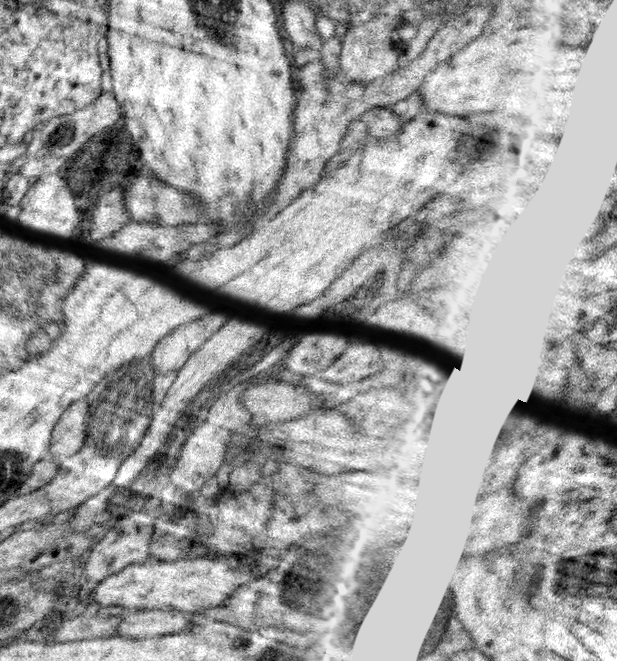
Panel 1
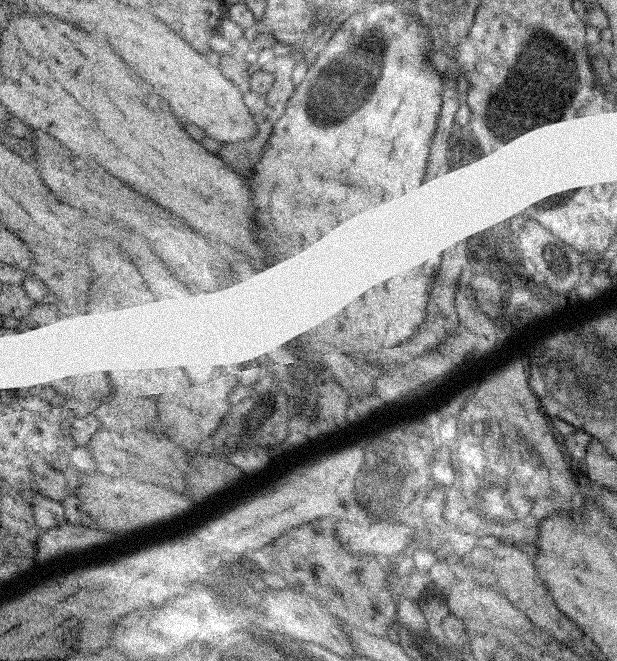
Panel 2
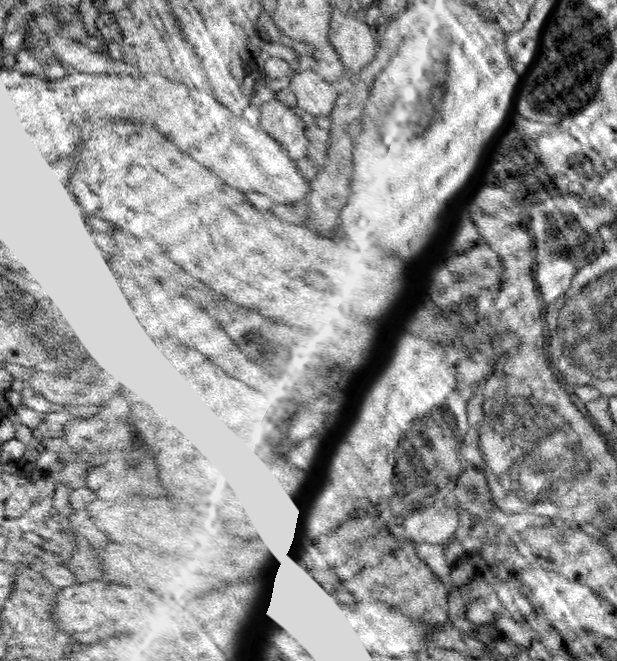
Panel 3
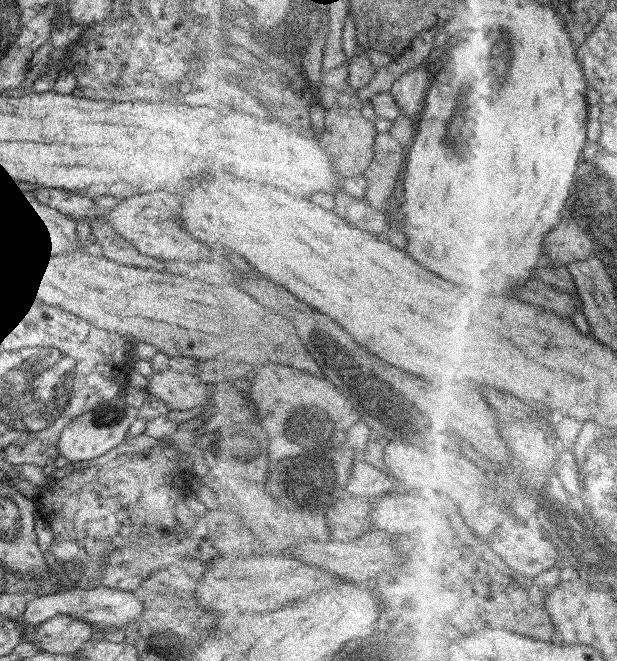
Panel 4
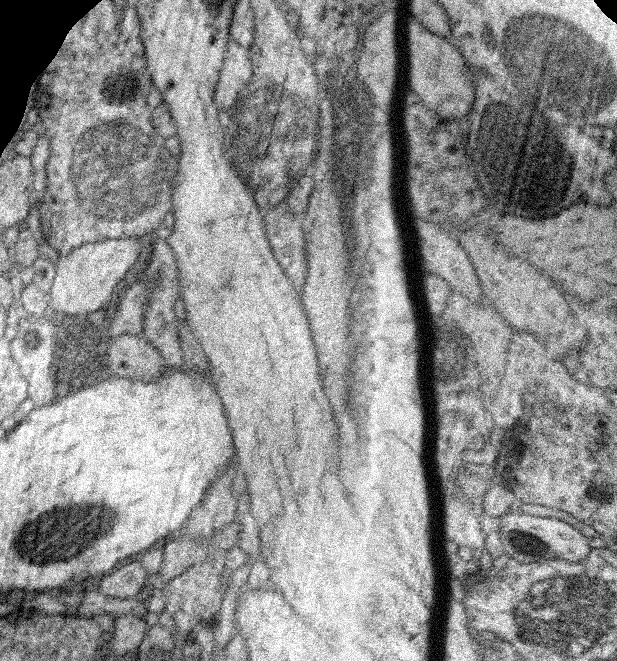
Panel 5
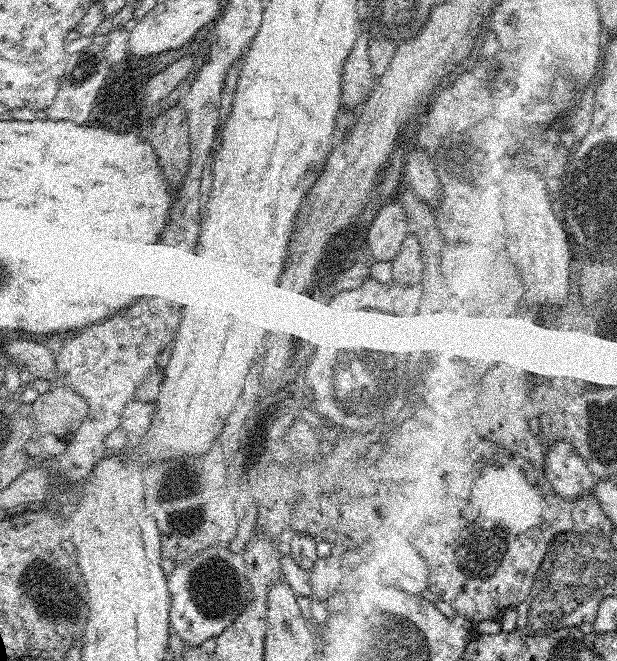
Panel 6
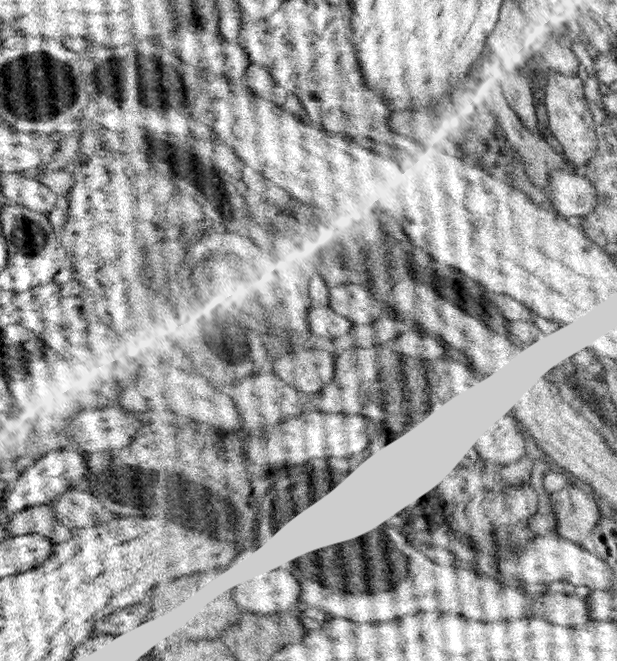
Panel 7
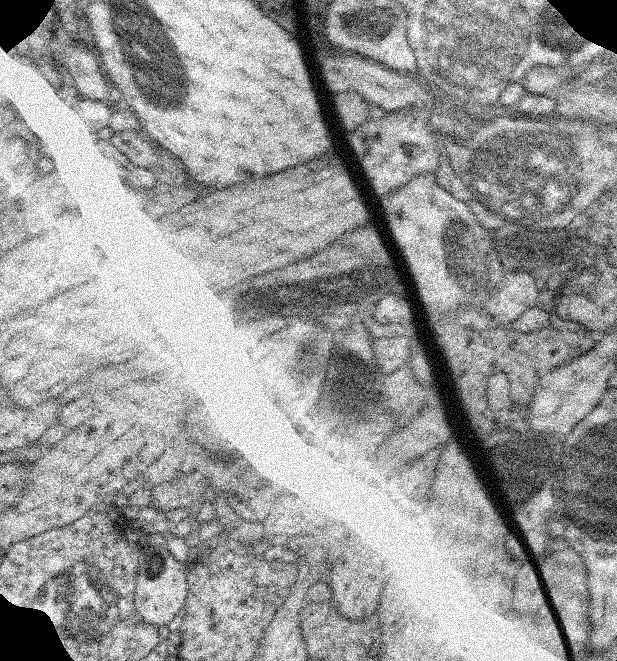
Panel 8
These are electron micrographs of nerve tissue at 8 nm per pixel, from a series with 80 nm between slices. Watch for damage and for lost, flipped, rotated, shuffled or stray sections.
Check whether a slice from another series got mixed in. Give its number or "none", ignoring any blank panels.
none

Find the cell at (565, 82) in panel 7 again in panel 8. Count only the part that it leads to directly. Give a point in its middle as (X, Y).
(364, 18)

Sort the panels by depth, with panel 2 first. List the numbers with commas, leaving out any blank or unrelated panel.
2, 3, 8, 4, 5, 1, 6, 7

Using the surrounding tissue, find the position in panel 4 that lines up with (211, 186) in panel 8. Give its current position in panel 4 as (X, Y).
(390, 237)

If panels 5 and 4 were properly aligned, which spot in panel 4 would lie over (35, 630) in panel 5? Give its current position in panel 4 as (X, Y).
(433, 2)

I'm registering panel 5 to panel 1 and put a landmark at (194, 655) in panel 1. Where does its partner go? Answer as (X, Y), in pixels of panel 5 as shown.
(469, 2)

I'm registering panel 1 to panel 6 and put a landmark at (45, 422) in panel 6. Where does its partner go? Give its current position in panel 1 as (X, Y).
(379, 34)

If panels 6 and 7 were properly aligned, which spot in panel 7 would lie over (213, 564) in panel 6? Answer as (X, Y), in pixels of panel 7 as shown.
(56, 91)

